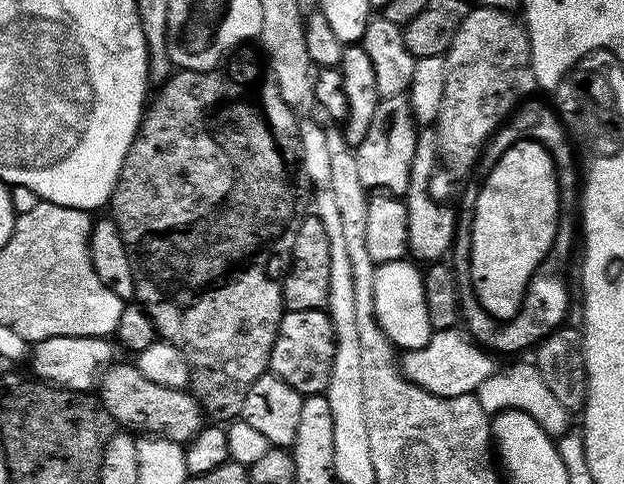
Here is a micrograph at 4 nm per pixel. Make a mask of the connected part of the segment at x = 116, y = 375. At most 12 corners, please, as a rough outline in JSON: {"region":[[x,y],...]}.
{"region":[[132,362],[99,379],[122,428],[185,445],[203,426],[188,390],[155,385]]}

